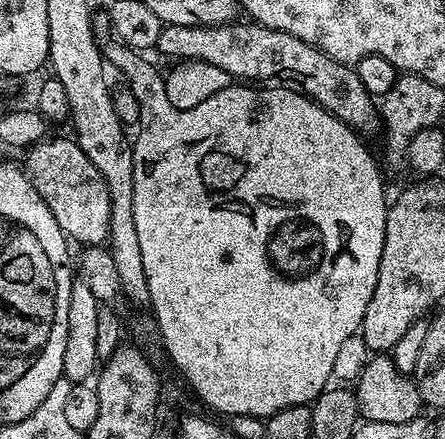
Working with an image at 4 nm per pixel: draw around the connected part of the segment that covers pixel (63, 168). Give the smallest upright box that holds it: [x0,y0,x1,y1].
[25,137,109,247]

